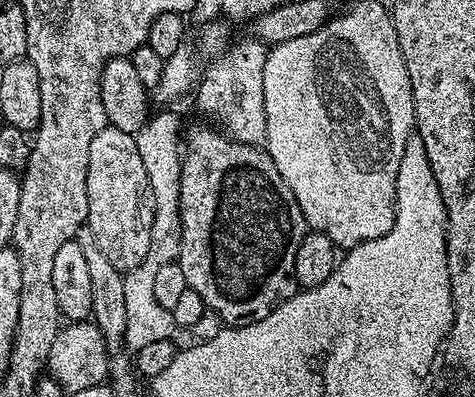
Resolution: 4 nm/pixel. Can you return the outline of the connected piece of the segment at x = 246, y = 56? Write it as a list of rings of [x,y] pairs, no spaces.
[[[241,42],[237,43],[205,69],[204,79],[196,88],[196,102],[204,102],[201,115],[219,120],[223,124],[219,125],[242,144],[262,146],[266,143],[262,115],[262,71],[266,54],[265,47],[246,48]]]

